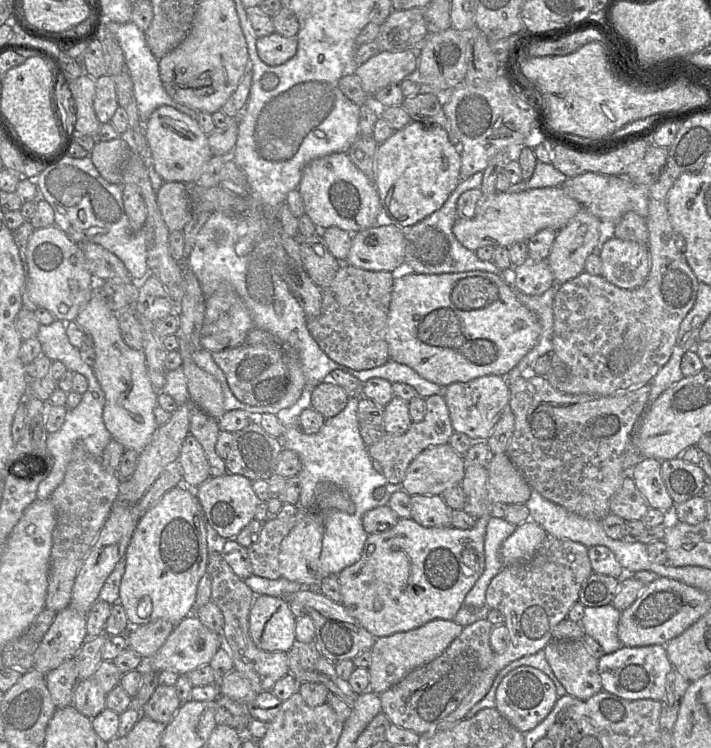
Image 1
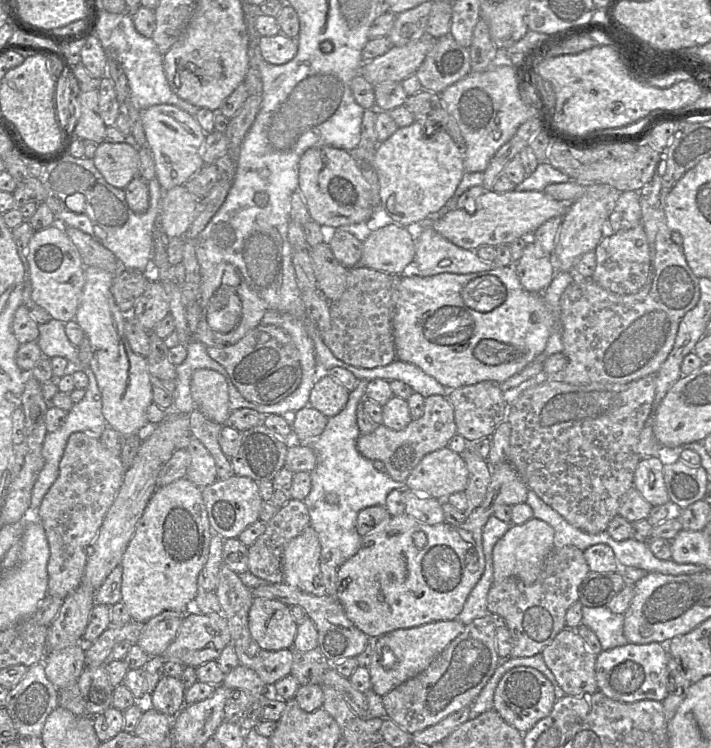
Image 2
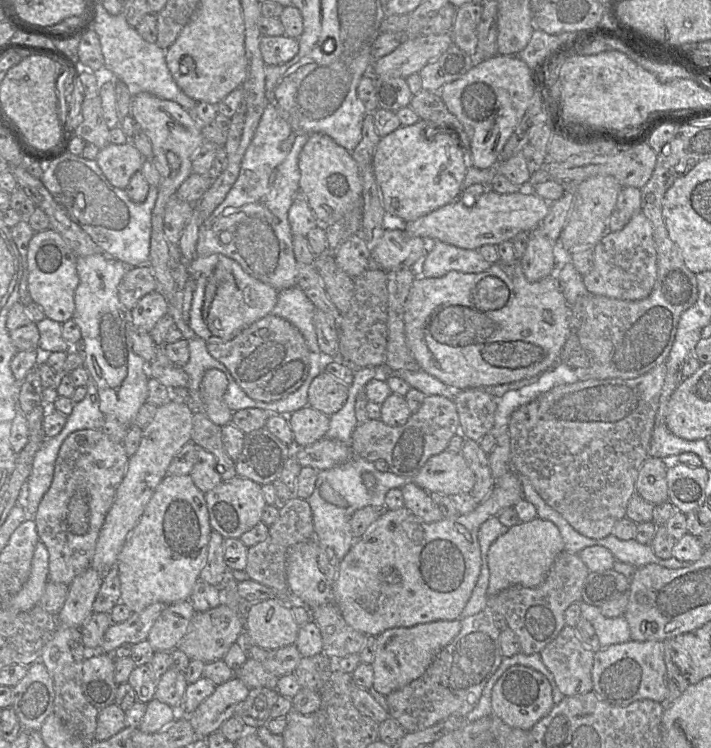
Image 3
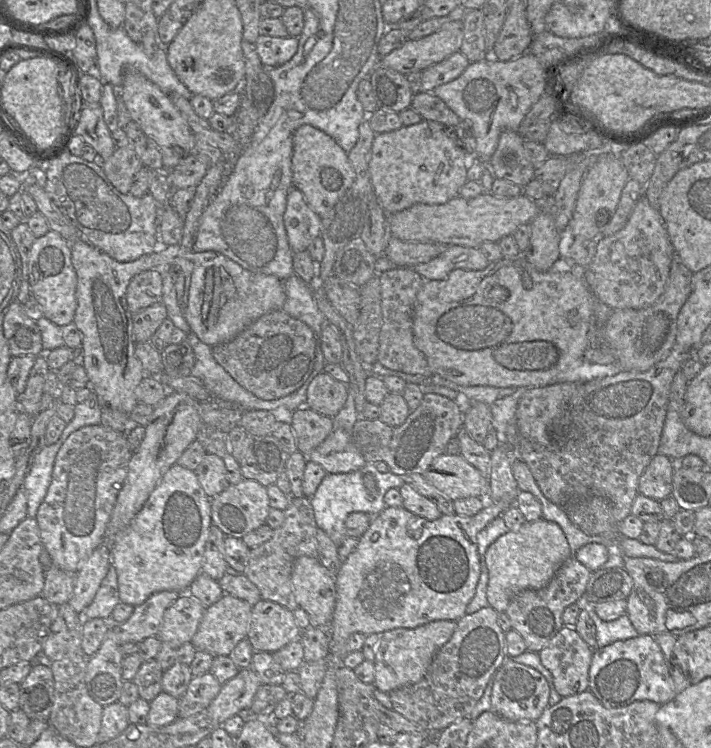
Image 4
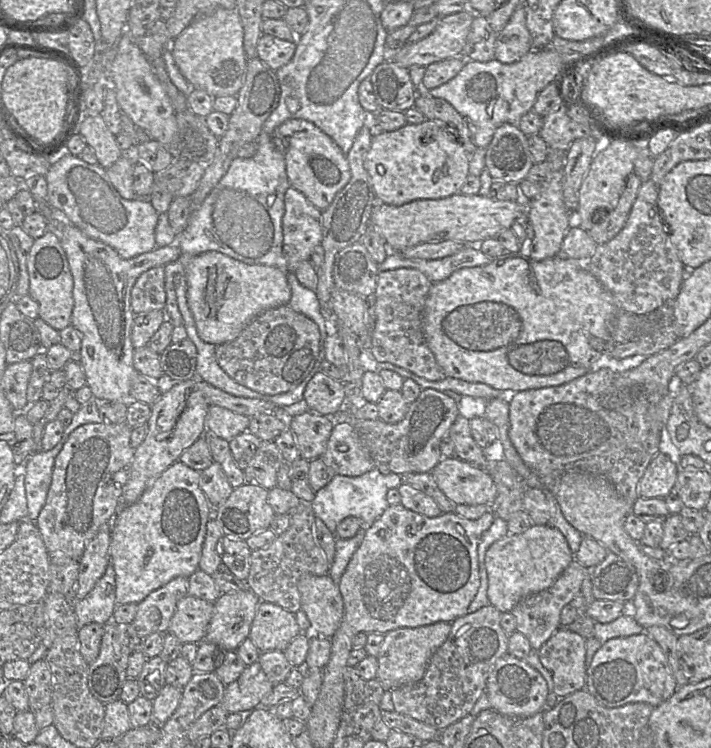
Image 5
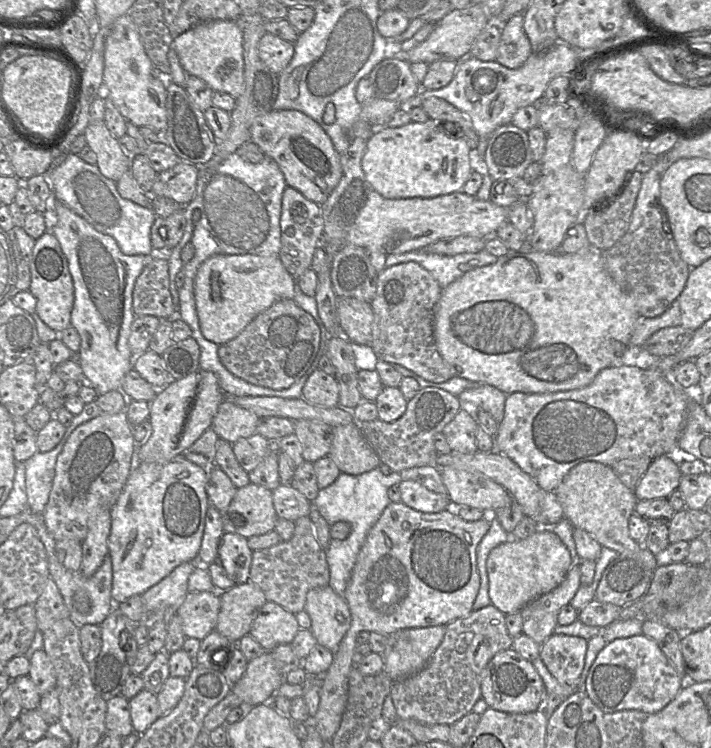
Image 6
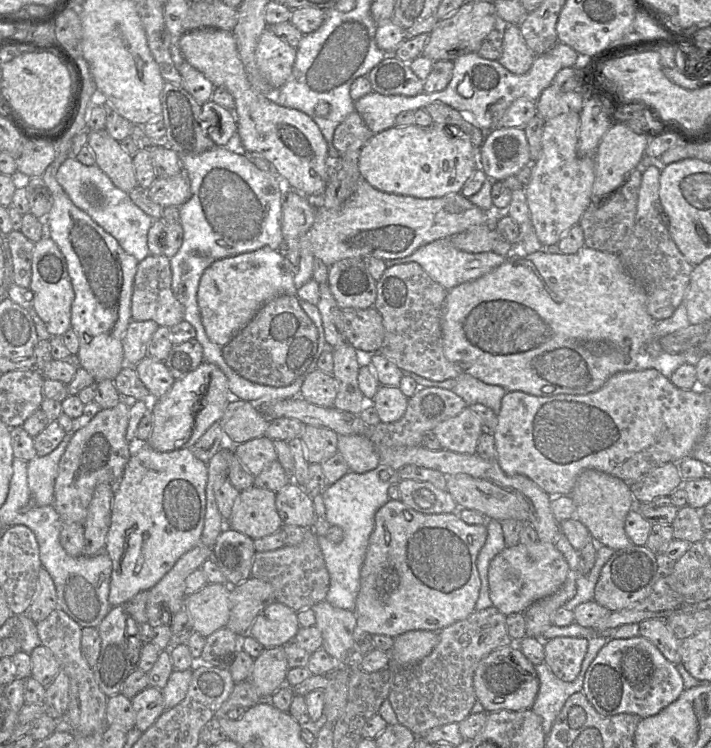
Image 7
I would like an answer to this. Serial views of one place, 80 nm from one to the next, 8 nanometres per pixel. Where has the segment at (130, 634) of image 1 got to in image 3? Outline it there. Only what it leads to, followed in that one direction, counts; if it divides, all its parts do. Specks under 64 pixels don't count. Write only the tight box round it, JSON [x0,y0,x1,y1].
[147,600,195,651]

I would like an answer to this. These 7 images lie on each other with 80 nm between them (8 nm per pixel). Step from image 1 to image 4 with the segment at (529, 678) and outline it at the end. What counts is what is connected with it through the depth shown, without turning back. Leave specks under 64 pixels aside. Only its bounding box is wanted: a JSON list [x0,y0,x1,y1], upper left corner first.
[492,658,549,721]

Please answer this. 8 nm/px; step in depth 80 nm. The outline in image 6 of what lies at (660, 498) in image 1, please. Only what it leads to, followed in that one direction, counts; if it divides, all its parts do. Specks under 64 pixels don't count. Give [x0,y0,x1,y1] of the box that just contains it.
[634,455,682,500]

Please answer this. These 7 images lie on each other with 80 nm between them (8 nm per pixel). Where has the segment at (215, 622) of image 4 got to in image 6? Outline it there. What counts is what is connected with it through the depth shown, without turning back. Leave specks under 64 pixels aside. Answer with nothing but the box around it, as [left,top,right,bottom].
[215,581,267,644]

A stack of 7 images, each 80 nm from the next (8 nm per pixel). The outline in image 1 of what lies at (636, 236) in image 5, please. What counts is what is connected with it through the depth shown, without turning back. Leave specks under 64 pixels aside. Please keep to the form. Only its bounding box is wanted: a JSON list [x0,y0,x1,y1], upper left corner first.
[599,237,650,289]

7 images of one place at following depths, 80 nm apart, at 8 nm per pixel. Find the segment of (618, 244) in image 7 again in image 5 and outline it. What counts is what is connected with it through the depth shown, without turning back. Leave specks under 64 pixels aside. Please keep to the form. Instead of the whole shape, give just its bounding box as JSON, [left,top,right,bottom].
[588,173,641,245]

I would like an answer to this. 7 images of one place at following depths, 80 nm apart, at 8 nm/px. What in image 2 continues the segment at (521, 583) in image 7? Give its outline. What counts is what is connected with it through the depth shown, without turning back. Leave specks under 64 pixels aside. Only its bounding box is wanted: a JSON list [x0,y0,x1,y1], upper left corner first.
[493,518,554,585]

